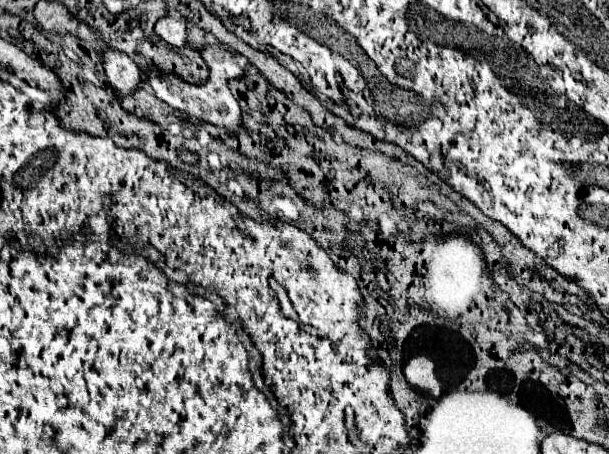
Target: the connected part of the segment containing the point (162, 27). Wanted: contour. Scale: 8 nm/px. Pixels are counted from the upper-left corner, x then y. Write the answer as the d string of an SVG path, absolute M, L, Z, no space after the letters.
M162 17L156 23L156 33L174 47L186 44L186 27L182 17Z

